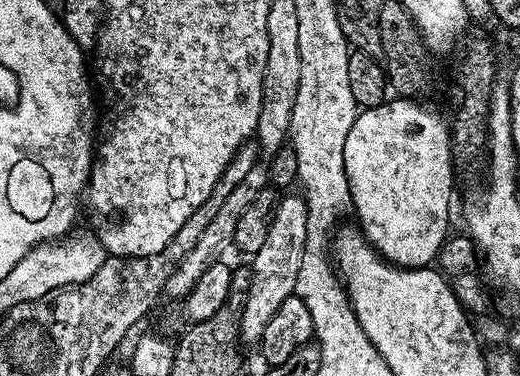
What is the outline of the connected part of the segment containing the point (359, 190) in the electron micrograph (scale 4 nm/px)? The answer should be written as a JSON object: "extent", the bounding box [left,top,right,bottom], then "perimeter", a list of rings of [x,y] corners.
{"extent":[344,98,454,268],"perimeter":[[[392,98],[383,104],[373,108],[365,108],[359,113],[350,126],[350,134],[346,134],[346,146],[344,147],[344,165],[346,166],[346,178],[348,179],[348,189],[352,195],[351,207],[356,208],[358,227],[363,232],[368,243],[376,249],[378,255],[389,260],[391,264],[398,268],[426,268],[429,267],[439,257],[440,247],[450,235],[448,229],[448,207],[452,204],[452,168],[454,169],[454,157],[452,155],[452,138],[450,135],[450,124],[436,112],[431,112],[428,108],[416,104],[412,98]]]}

